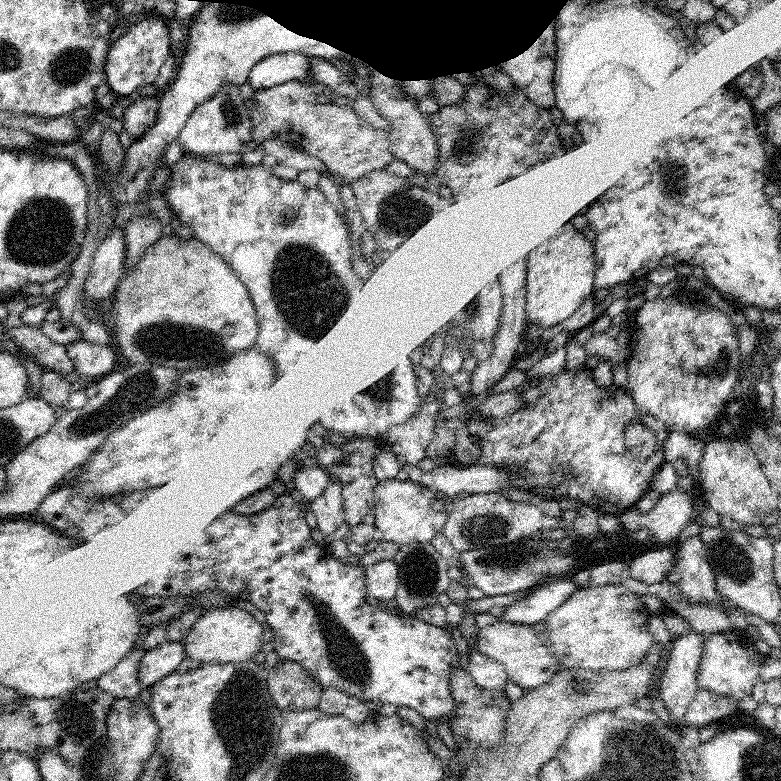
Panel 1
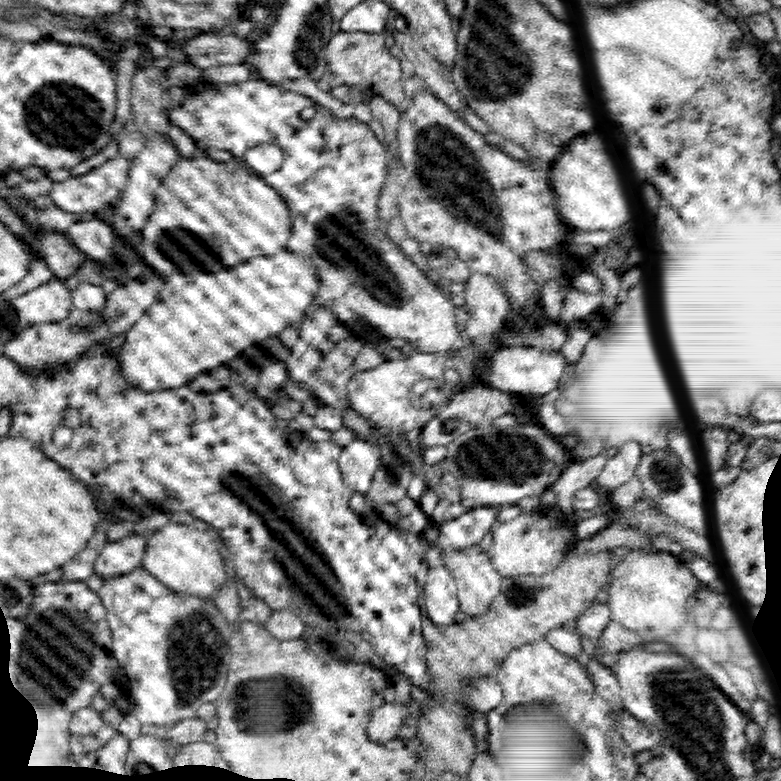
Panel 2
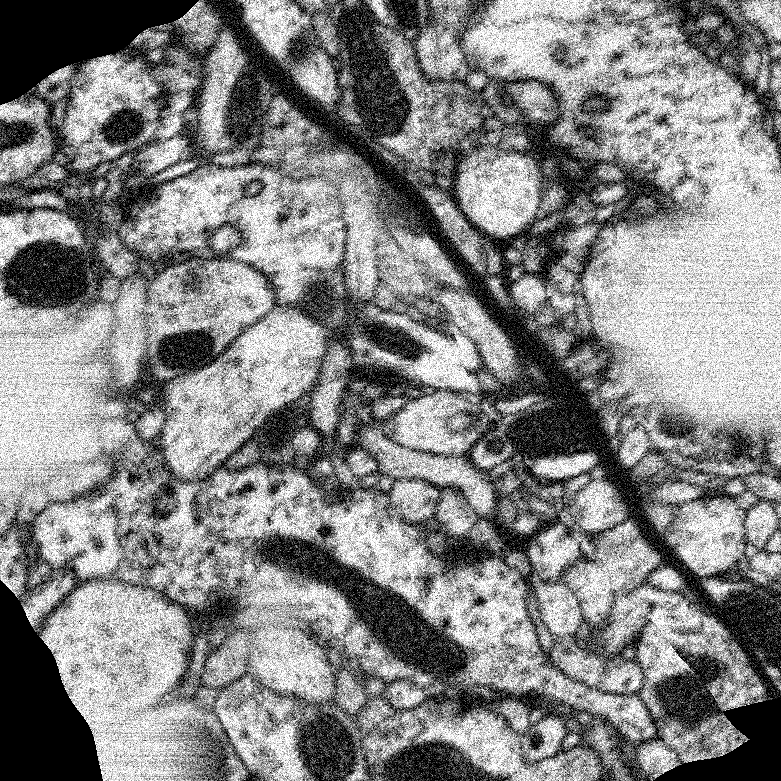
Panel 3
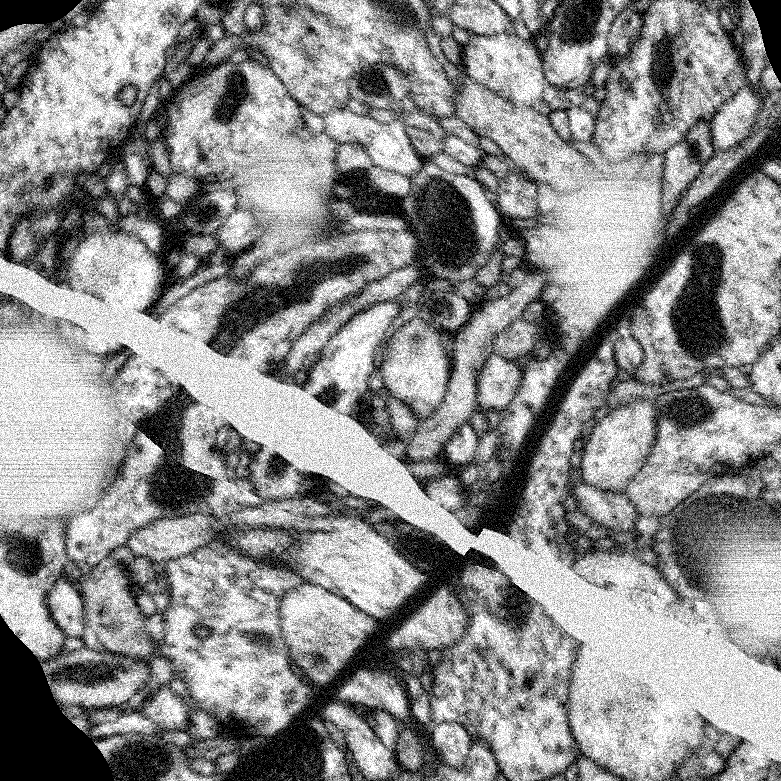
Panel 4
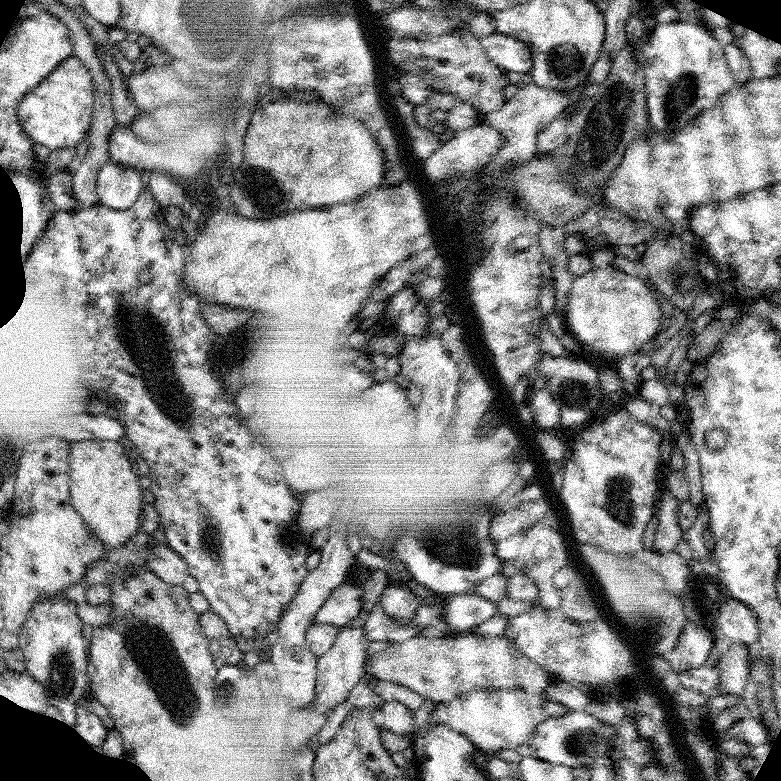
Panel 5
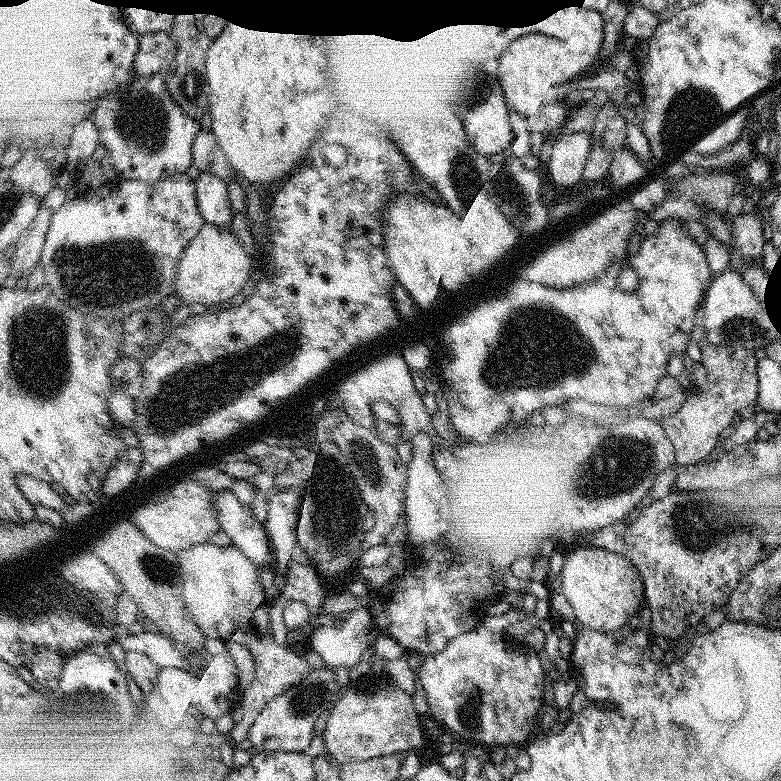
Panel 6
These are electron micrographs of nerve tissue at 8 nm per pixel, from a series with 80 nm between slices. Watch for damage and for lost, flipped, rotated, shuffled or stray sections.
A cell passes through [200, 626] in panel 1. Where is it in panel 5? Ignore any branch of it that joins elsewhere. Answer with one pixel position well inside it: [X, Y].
[105, 488]

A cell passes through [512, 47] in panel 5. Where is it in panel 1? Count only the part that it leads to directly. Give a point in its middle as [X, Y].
[272, 71]

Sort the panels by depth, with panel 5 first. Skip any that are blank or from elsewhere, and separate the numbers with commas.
5, 4, 3, 2, 6, 1

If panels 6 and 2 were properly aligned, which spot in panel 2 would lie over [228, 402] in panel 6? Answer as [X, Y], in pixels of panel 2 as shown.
[318, 543]

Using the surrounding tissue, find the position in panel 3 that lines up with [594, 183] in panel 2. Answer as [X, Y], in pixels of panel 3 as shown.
[483, 194]

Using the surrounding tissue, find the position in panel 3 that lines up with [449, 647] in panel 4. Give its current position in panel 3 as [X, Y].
[168, 449]

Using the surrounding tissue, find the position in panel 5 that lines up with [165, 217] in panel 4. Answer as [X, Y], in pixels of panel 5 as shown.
[601, 372]

